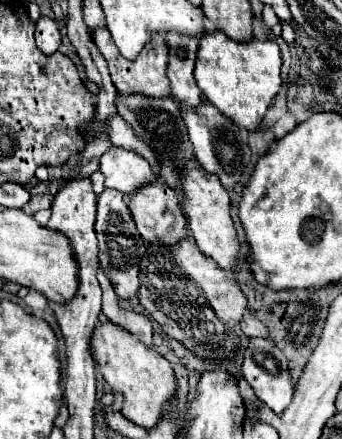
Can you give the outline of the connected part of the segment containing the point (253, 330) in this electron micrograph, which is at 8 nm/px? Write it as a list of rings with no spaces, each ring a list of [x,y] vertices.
[[[245,314],[245,316],[243,316],[243,320],[241,320],[241,330],[243,330],[243,334],[247,334],[247,336],[267,338],[265,326],[261,326],[261,322],[257,322],[257,318],[253,318],[251,314]]]

